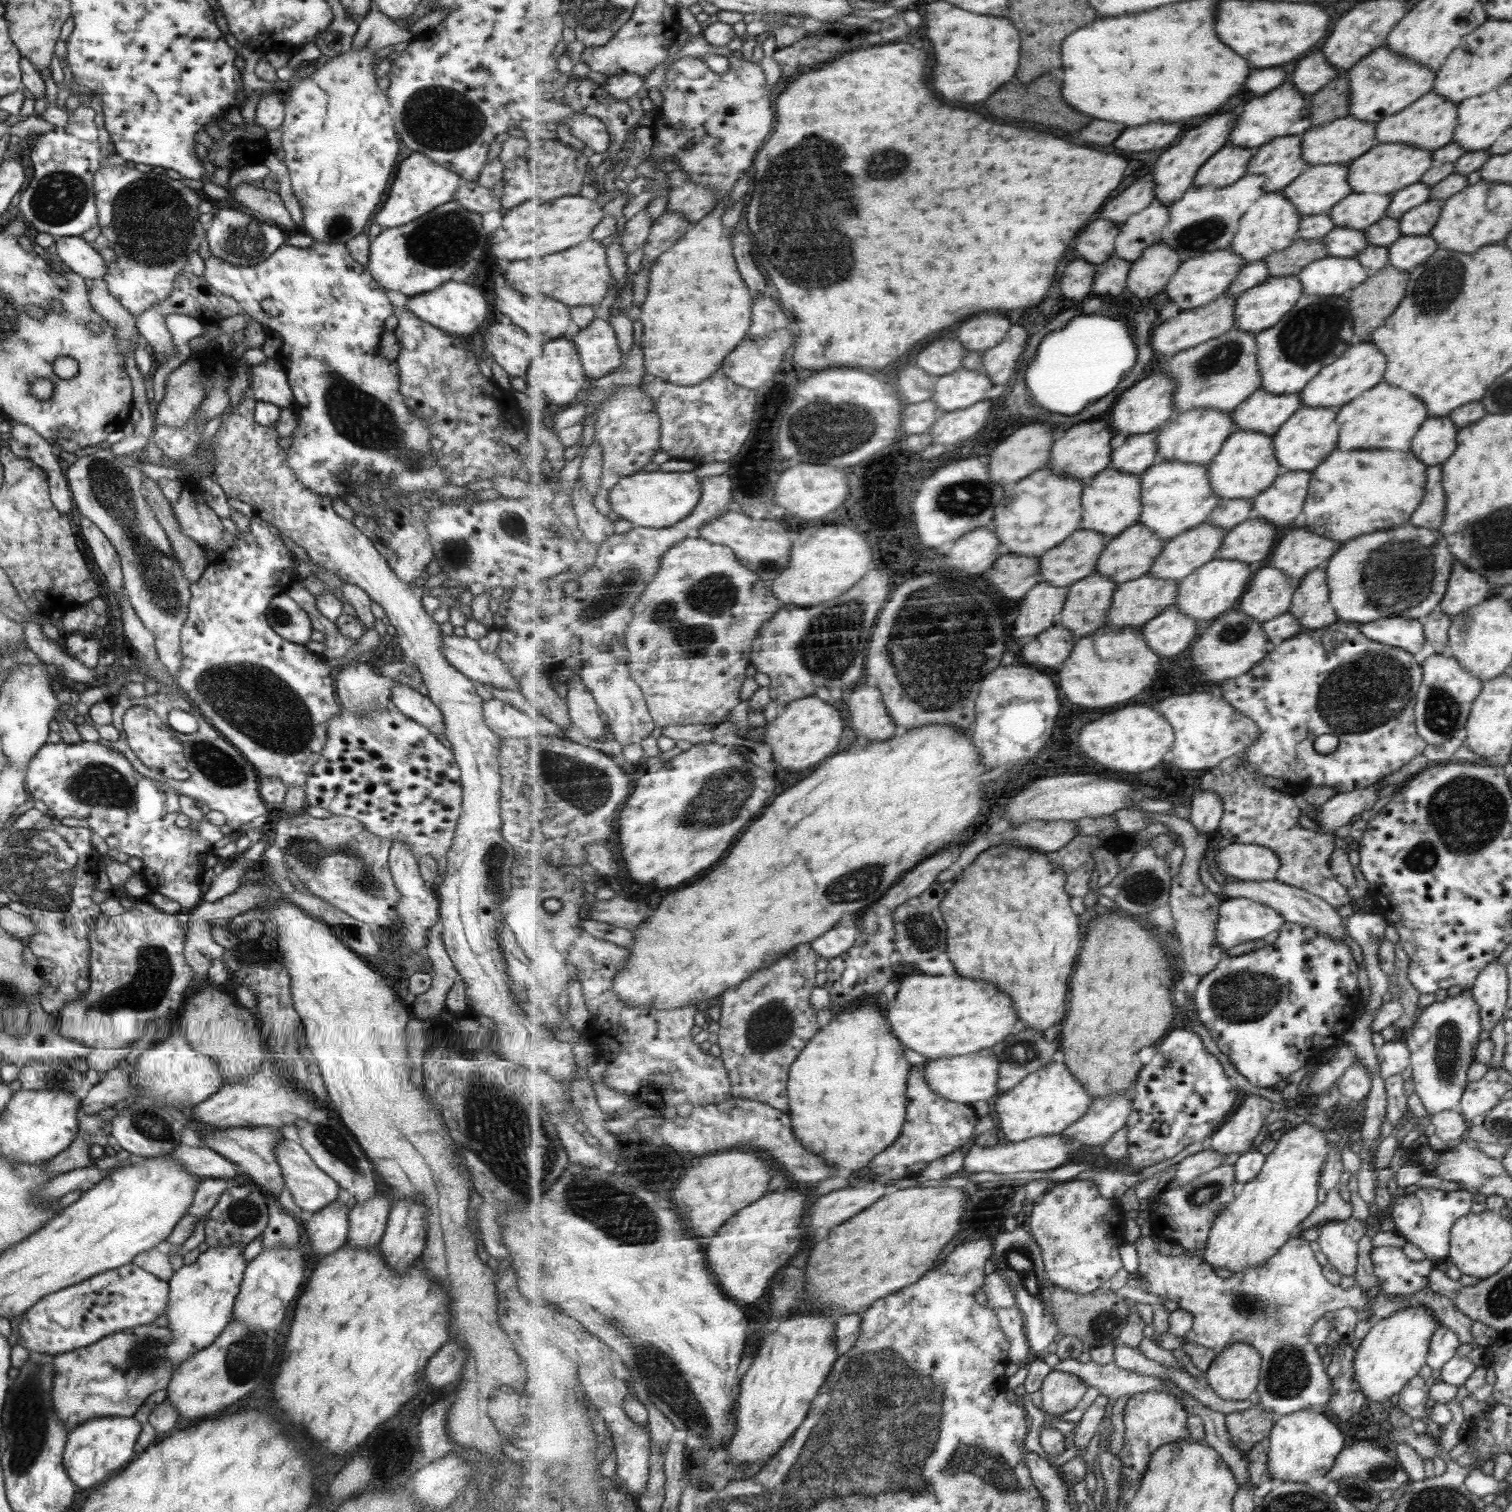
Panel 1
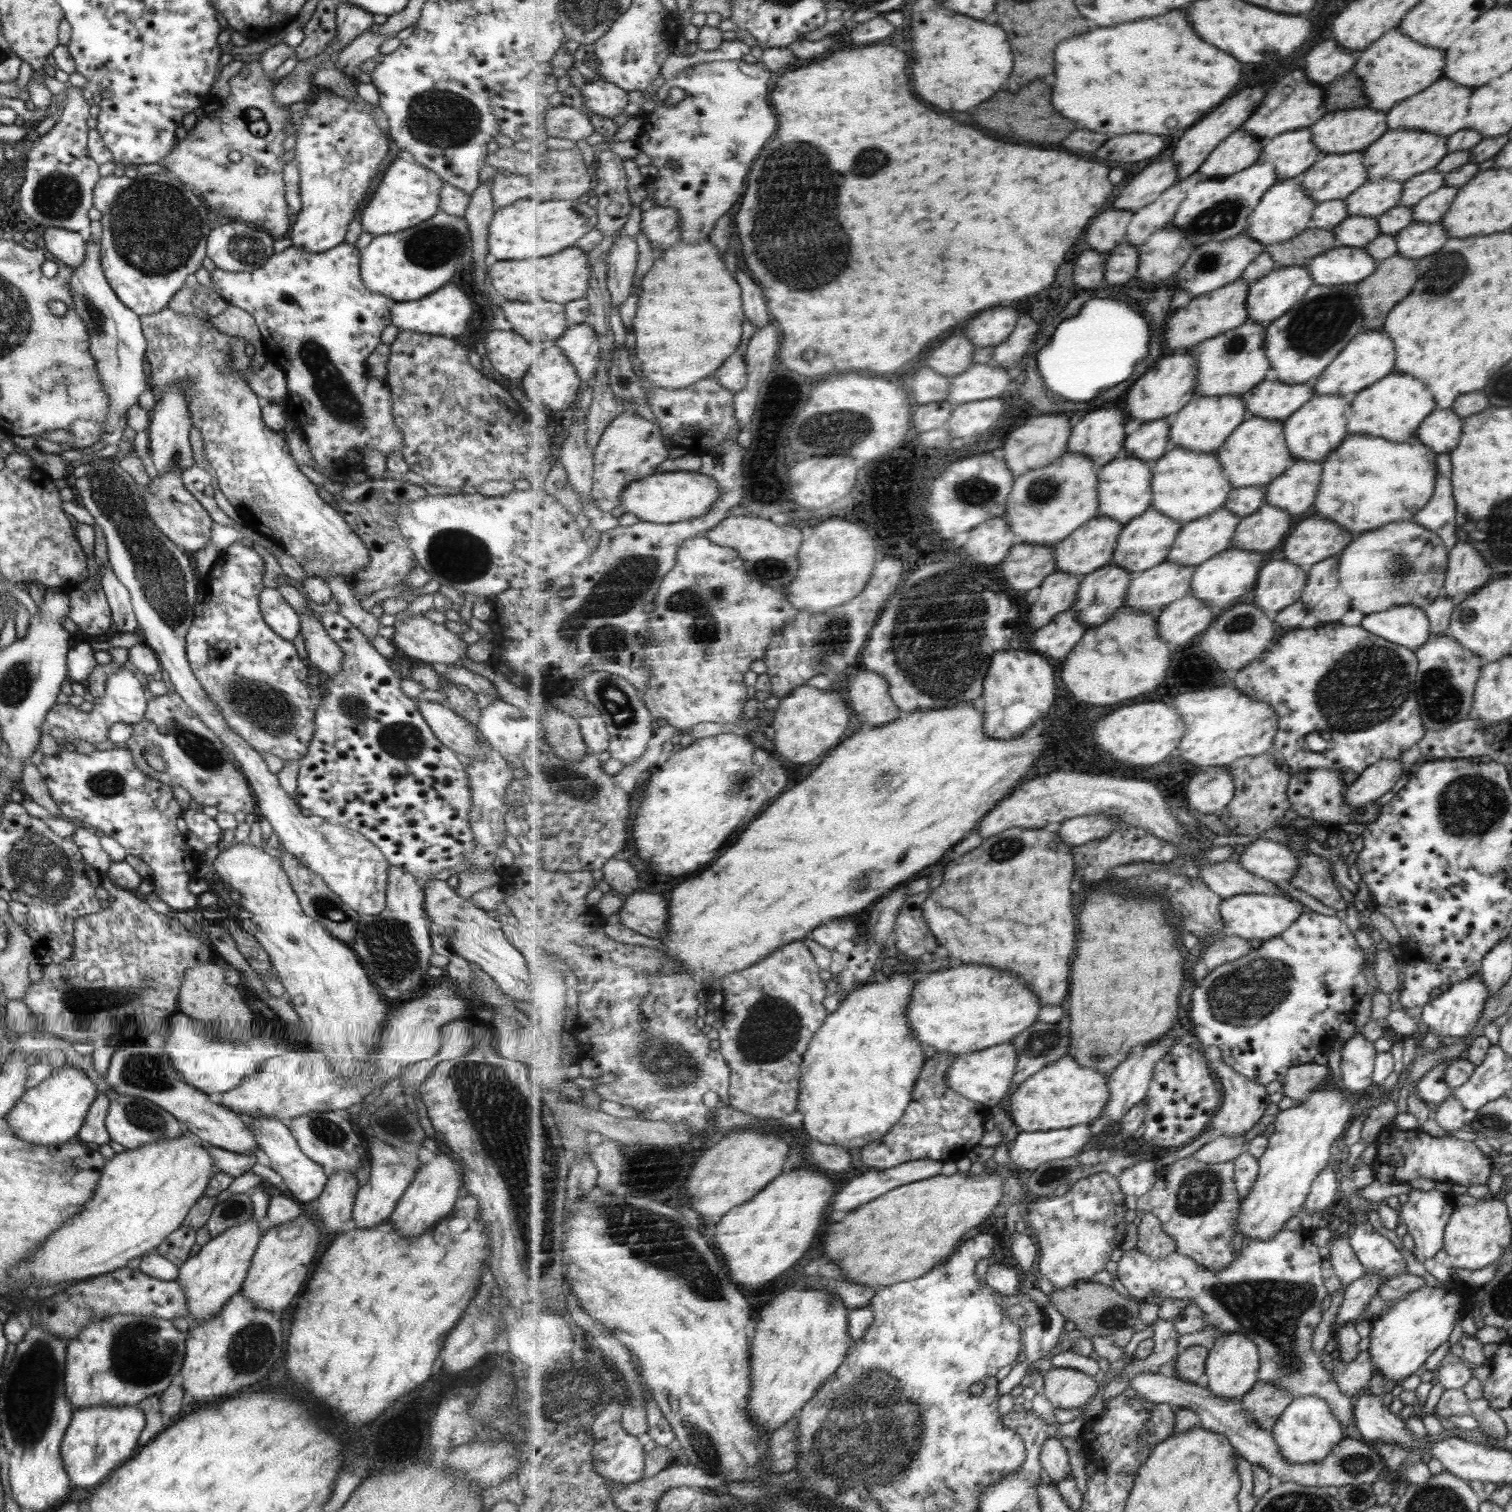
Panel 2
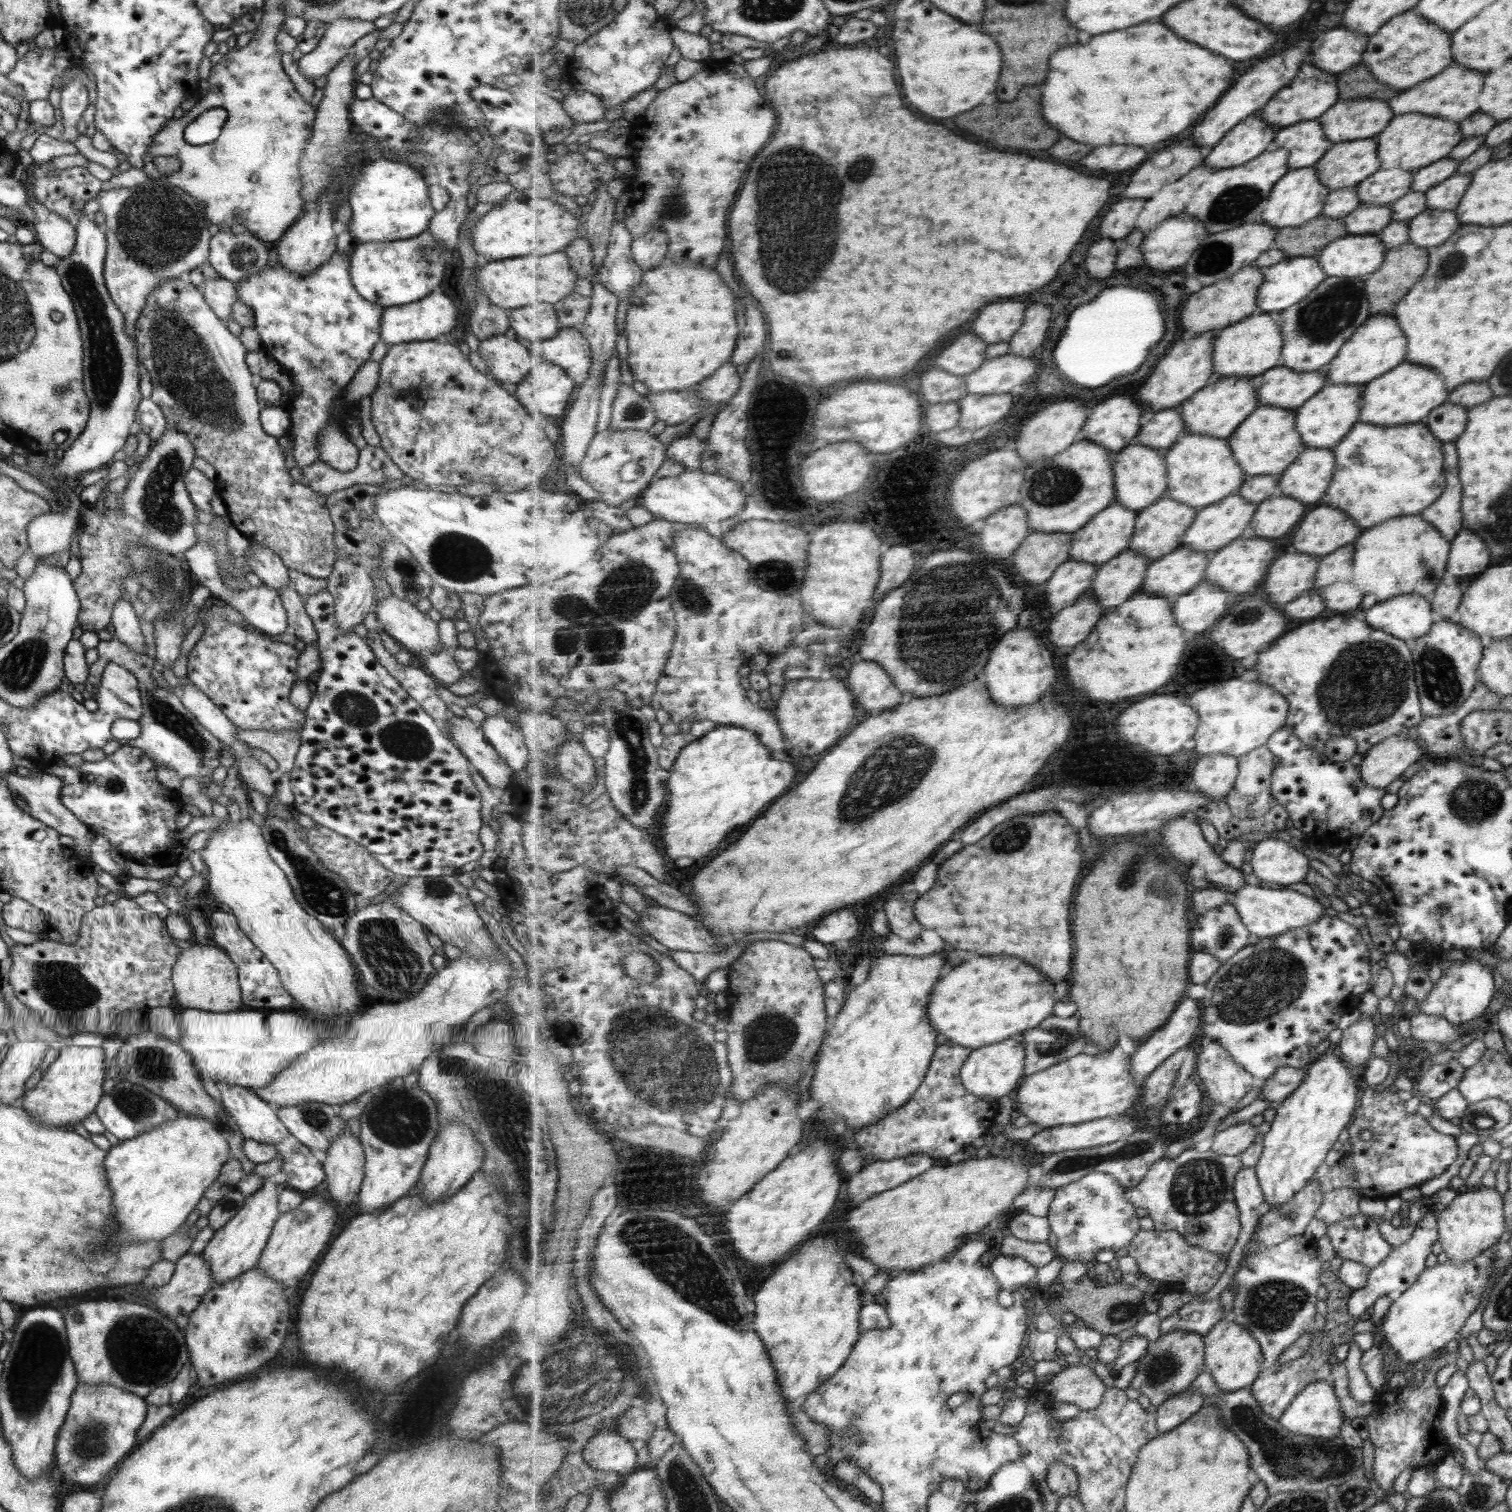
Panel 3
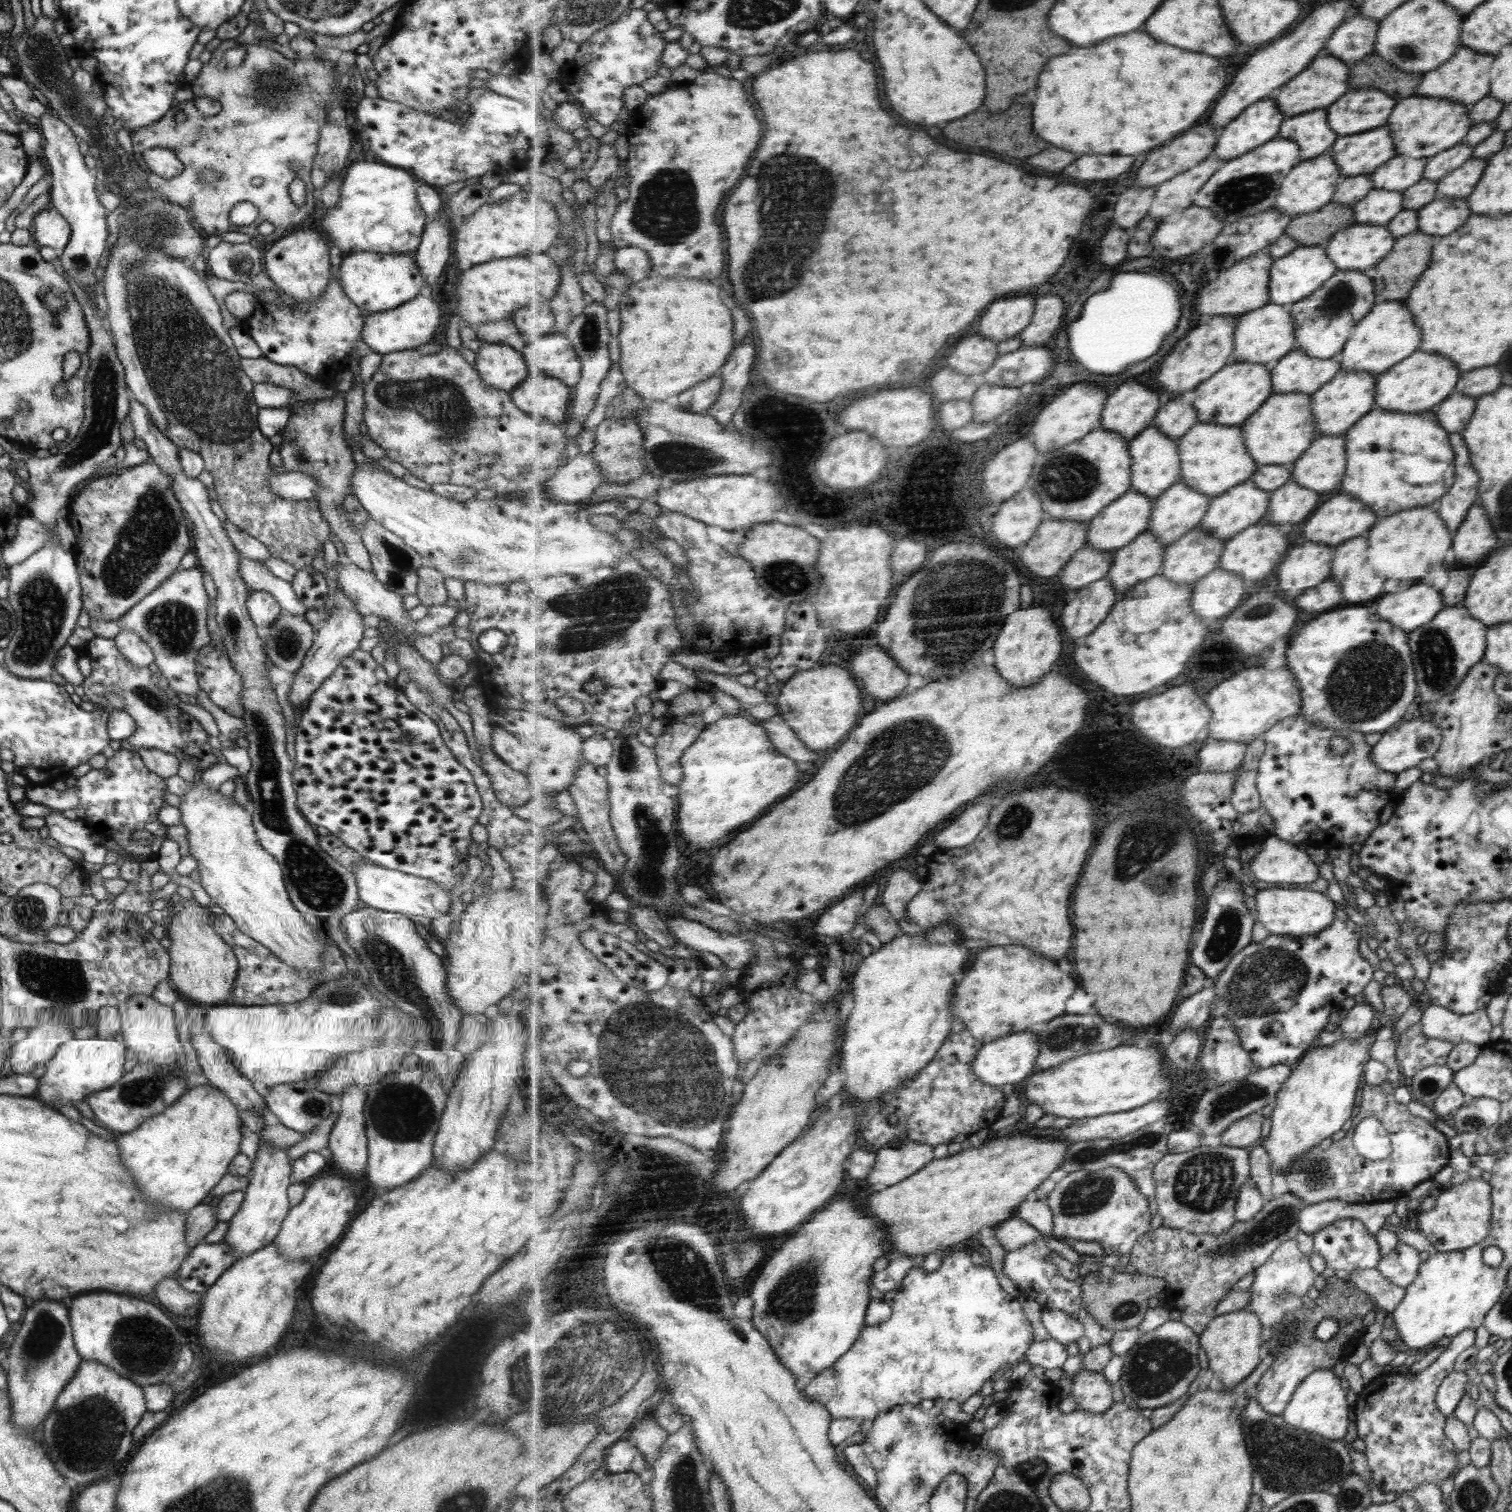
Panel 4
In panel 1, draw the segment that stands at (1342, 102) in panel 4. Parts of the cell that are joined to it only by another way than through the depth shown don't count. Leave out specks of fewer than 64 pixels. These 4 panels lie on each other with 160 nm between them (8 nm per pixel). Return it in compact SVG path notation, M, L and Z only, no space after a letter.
M1348 115L1345 118L1338 118L1328 125L1313 126L1303 136L1304 158L1310 165L1325 164L1348 164L1362 157L1373 148L1377 142L1377 127L1372 122L1362 122L1362 119L1352 118Z

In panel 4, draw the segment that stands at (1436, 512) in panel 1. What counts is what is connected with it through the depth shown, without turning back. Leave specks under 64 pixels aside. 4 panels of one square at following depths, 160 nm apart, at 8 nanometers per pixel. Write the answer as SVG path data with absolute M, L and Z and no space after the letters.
M1461 433L1449 434L1455 458L1455 479L1435 506L1451 535L1461 525L1468 509L1479 500L1479 474L1470 458L1470 451Z

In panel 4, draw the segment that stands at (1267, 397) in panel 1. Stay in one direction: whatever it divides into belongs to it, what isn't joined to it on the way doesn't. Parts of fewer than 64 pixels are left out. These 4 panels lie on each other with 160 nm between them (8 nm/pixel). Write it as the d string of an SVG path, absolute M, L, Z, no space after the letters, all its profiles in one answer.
M1302 349L1294 350L1272 366L1274 390L1278 394L1316 394L1341 371L1338 356L1314 358Z

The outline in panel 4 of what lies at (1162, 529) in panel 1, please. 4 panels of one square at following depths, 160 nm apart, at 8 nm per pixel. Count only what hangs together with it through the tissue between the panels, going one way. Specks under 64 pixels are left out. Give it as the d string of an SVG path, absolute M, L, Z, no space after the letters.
M1200 422L1186 436L1178 439L1178 442L1183 460L1182 481L1212 498L1252 480L1258 472L1260 464L1249 451L1242 426Z

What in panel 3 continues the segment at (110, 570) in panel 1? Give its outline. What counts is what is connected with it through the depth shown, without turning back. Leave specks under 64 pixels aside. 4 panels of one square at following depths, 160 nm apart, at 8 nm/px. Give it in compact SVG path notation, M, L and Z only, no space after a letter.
M126 594L112 609L111 625L114 626L115 638L134 652L146 654L146 642L140 630L140 621Z

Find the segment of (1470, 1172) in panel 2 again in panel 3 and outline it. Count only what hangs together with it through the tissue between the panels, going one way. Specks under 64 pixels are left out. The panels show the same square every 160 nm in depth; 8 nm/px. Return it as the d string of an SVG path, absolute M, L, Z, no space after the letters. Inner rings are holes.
M1368 1087L1362 1092L1361 1106L1357 1108L1357 1114L1347 1130L1348 1135L1345 1139L1354 1146L1352 1152L1348 1152L1346 1156L1343 1156L1335 1166L1330 1166L1326 1176L1317 1178L1322 1192L1325 1193L1343 1186L1351 1186L1361 1196L1388 1199L1394 1196L1396 1192L1400 1192L1405 1188L1419 1187L1423 1182L1435 1176L1440 1176L1448 1170L1449 1166L1458 1157L1457 1138L1436 1131L1419 1113L1406 1113L1404 1104L1405 1102L1400 1100L1397 1093L1390 1092L1387 1089L1381 1094L1374 1092L1373 1087ZM1364 1129L1373 1132L1372 1140L1363 1141L1359 1137L1361 1130Z

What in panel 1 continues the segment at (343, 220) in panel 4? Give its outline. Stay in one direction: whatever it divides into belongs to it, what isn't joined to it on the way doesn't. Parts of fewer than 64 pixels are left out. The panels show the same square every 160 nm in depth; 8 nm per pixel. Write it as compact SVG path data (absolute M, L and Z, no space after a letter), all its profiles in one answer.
M405 152L404 156L406 158L399 162L398 172L394 183L390 186L388 198L382 209L376 210L373 219L373 222L379 224L382 229L404 226L436 207L451 202L461 179L454 171L446 170L446 167L440 166L425 154Z

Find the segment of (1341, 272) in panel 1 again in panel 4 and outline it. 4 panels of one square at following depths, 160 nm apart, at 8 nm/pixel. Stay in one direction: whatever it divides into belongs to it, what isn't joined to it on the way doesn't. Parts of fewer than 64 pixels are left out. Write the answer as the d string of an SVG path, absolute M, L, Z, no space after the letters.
M1354 223L1348 229L1334 233L1325 250L1338 269L1371 272L1372 267L1384 260L1386 254L1392 250L1394 243L1395 238L1386 227L1374 226L1370 223Z

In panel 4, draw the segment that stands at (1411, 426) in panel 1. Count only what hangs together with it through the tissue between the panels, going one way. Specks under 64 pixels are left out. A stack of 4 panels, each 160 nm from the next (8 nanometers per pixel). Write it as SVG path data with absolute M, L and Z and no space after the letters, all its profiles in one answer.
M1414 351L1408 358L1376 375L1376 405L1384 410L1402 414L1426 413L1434 410L1455 391L1460 372L1448 358L1436 353Z

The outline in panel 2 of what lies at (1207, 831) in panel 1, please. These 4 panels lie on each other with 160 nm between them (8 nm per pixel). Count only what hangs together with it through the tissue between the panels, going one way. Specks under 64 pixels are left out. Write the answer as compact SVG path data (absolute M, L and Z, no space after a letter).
M1225 765L1203 768L1190 784L1189 806L1220 816L1235 799L1236 791L1234 775Z

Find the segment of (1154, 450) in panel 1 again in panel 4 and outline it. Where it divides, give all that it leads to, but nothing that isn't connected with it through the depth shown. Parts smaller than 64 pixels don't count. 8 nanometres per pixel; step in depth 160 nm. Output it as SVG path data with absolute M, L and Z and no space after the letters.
M1173 399L1166 406L1161 407L1156 426L1171 439L1178 440L1186 436L1200 422L1199 410L1194 403L1182 403Z

